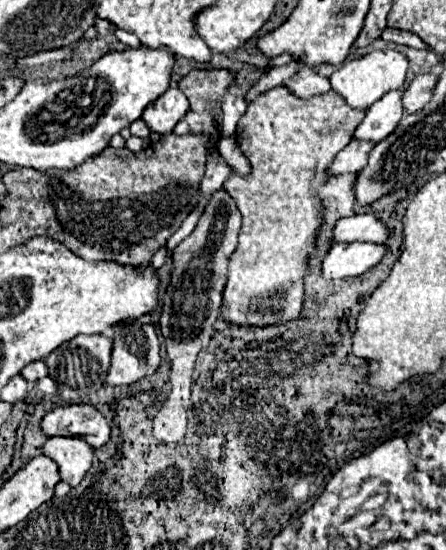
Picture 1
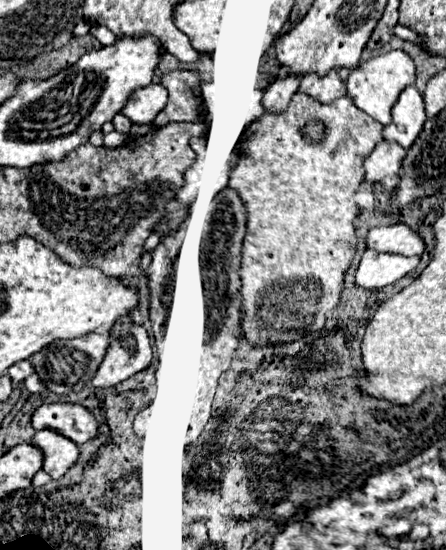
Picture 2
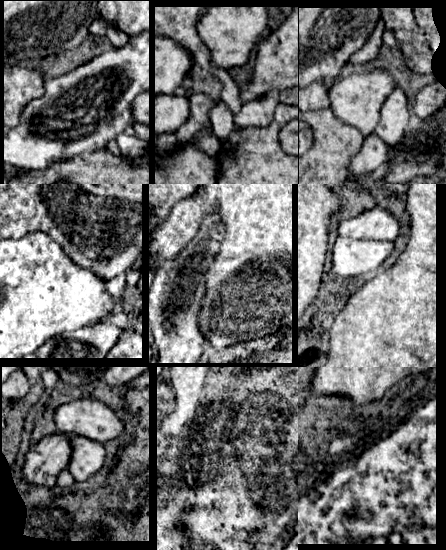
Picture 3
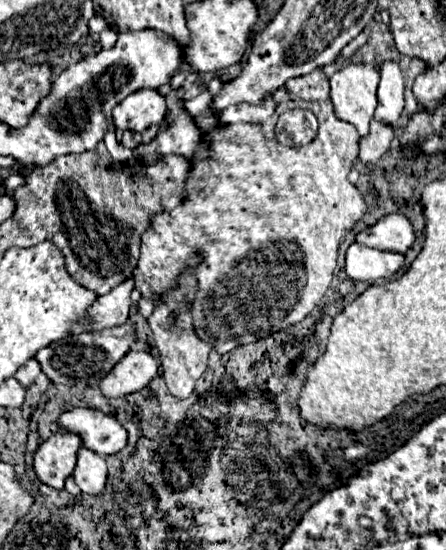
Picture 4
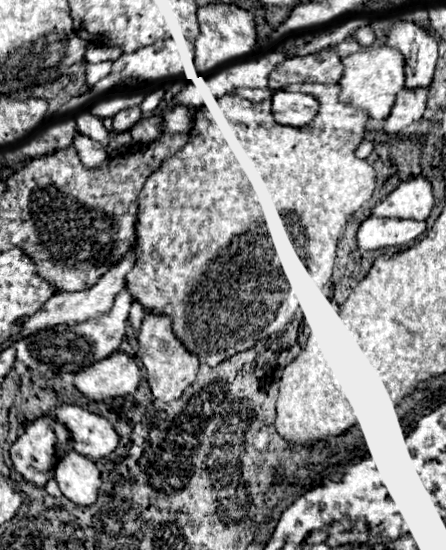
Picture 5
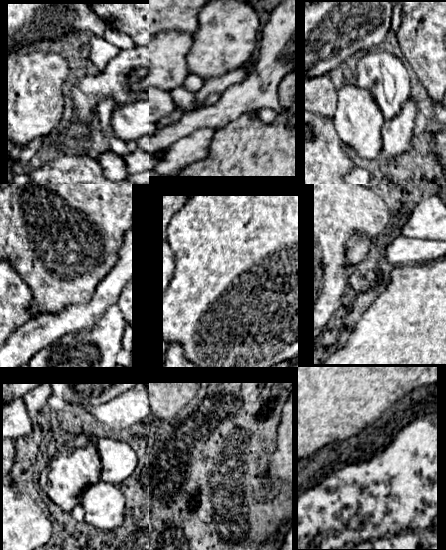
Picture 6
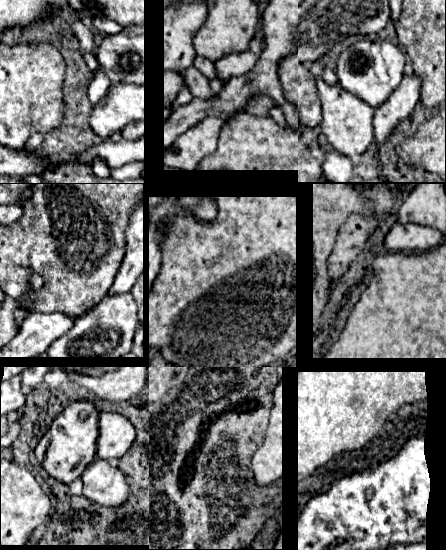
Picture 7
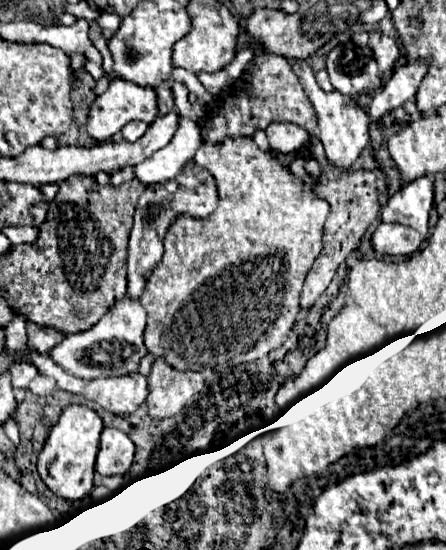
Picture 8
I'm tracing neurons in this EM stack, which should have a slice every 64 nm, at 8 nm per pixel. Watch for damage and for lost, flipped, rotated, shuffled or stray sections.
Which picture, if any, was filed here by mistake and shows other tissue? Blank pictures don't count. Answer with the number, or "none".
none

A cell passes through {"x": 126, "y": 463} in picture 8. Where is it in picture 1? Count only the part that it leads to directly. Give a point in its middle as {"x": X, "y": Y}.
{"x": 82, "y": 421}

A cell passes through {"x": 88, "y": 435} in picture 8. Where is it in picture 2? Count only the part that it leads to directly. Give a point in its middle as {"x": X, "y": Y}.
{"x": 14, "y": 471}

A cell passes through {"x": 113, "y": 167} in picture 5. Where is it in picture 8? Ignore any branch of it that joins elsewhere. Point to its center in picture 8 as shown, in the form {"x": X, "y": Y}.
{"x": 61, "y": 280}

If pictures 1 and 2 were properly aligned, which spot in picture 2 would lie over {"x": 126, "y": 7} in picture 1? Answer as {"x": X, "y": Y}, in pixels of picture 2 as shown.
{"x": 111, "y": 5}

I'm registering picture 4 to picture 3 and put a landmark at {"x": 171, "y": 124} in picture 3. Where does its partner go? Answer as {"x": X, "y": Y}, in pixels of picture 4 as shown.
{"x": 152, "y": 124}

